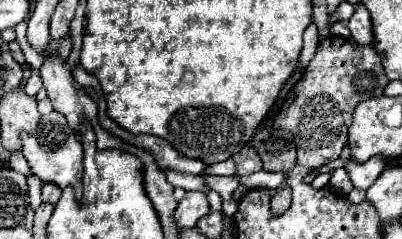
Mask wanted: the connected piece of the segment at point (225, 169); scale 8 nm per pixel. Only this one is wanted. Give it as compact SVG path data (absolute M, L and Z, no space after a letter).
M232 159L222 161L222 163L214 163L210 167L206 167L204 175L224 175L224 177L234 177L236 175L236 163Z

